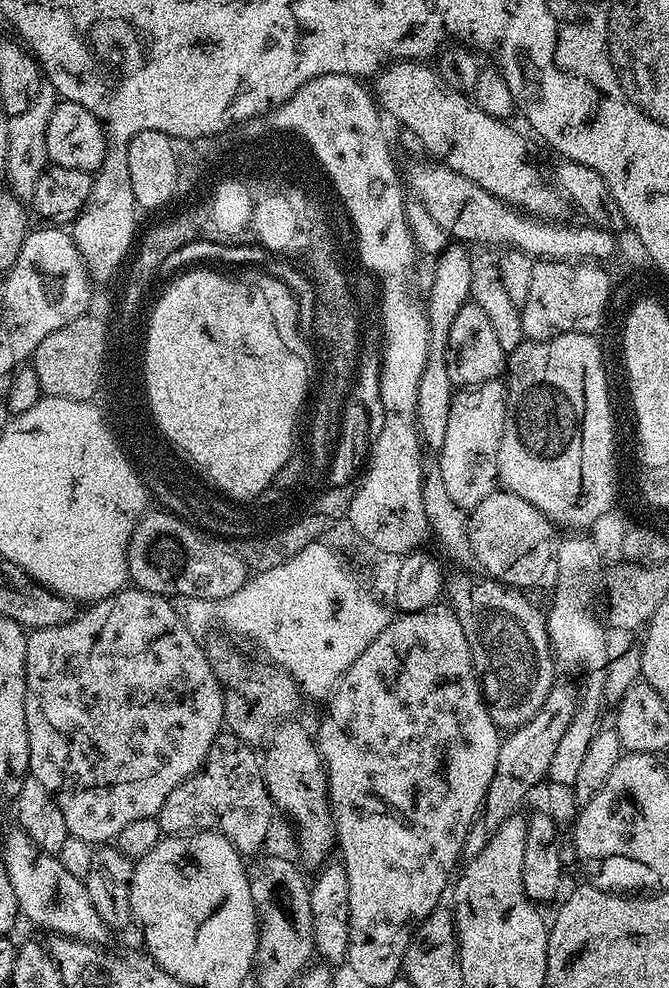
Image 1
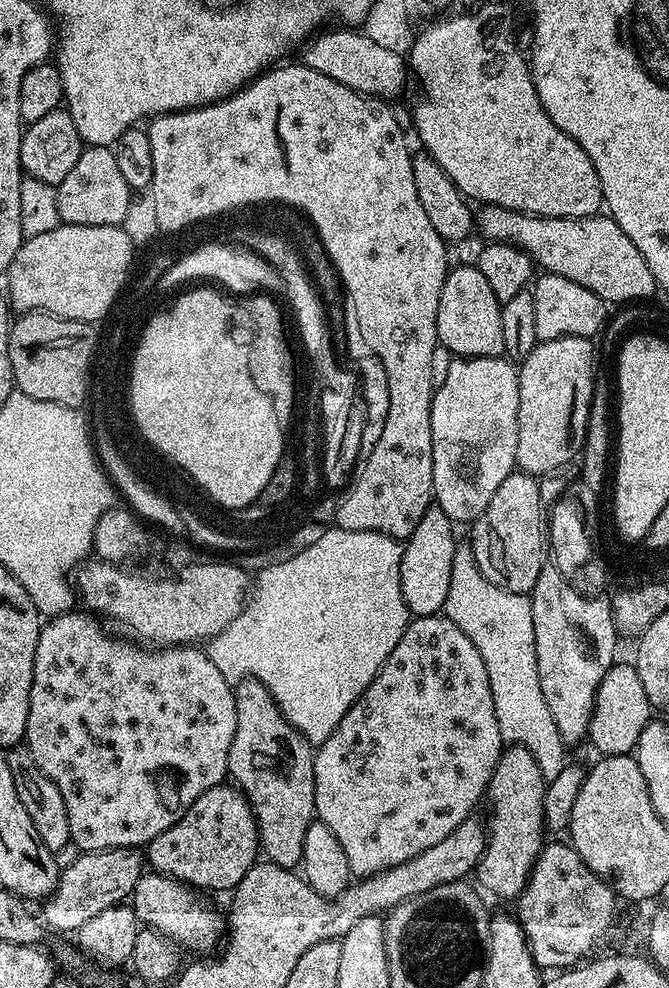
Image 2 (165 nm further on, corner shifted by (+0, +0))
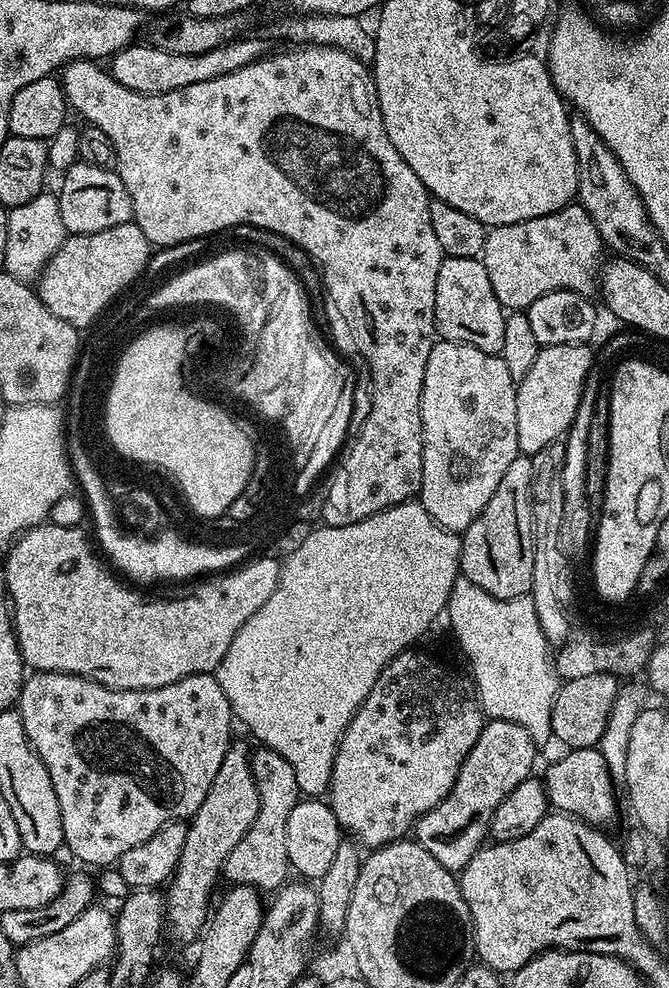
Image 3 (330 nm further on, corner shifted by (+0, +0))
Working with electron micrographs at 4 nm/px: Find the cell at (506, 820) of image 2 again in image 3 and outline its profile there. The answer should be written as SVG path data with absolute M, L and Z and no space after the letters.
M488 720L478 734L478 742L474 742L474 750L462 764L458 778L446 794L446 798L434 810L430 810L417 820L414 839L422 845L446 870L454 874L463 872L470 858L480 851L490 832L494 810L526 777L533 775L536 764L538 746L522 730L522 726L514 726L514 722Z

